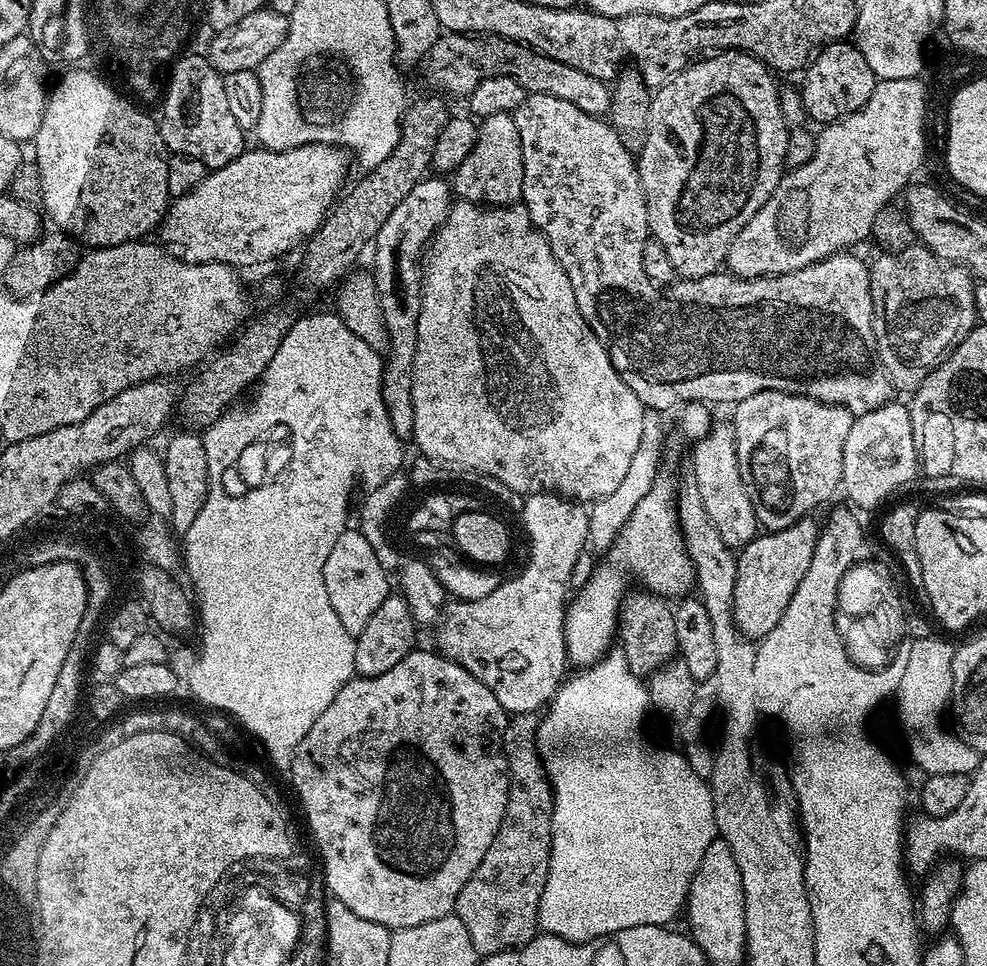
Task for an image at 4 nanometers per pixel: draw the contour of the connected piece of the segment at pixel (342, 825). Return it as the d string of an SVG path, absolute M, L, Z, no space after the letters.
M413 650L406 658L402 658L402 662L398 662L398 666L386 670L386 674L348 680L346 686L334 694L334 702L330 702L330 706L318 714L318 722L310 726L306 738L298 742L296 753L292 755L292 784L304 807L308 828L320 847L322 879L327 891L335 899L350 906L350 910L354 910L360 918L370 918L389 930L422 926L422 922L434 922L455 909L462 886L470 882L470 874L478 870L478 862L482 862L486 850L490 850L490 842L494 842L494 834L498 834L498 826L502 826L508 805L510 777L508 760L504 757L504 732L508 729L509 713L504 711L498 698L494 698L490 686L482 686L482 682L478 682L470 670L454 660L447 660L439 651L431 651Z

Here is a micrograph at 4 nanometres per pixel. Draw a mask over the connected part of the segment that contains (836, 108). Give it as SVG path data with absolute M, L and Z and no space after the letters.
M852 42L828 44L812 57L807 68L803 69L804 85L800 88L800 96L804 99L803 111L820 122L843 120L852 112L857 112L870 98L877 86L874 70L862 58L859 48Z

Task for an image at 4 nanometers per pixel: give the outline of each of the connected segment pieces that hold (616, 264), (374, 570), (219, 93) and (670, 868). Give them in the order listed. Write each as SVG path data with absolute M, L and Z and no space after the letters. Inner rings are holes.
M533 92L525 95L523 102L517 106L514 119L518 126L518 138L522 150L522 170L524 191L522 203L530 214L532 225L540 229L546 238L550 250L554 250L554 258L566 270L566 278L570 278L570 286L574 286L574 298L578 302L578 310L586 318L586 322L594 330L594 334L602 342L614 370L634 390L634 394L644 403L645 409L675 409L685 402L711 402L716 404L735 405L737 402L750 398L750 394L758 394L766 390L789 392L795 396L809 396L812 400L821 400L823 404L837 404L847 408L853 414L869 412L881 408L893 399L894 385L888 375L880 367L872 325L872 295L870 294L870 271L867 263L863 264L856 254L837 254L827 260L819 260L816 264L806 266L797 272L785 276L760 276L757 280L742 280L731 275L713 274L700 280L681 279L667 291L657 288L650 278L646 278L646 270L642 270L642 246L650 239L648 231L648 211L646 198L640 181L640 169L633 153L622 146L616 131L607 119L586 114L574 106L574 102L566 102L566 98L554 98L550 94Z
M346 528L334 542L334 547L326 558L323 581L326 582L330 604L348 633L353 636L361 633L362 627L366 626L366 622L370 620L370 615L374 614L374 611L390 594L386 576L388 576L387 571L378 562L370 542L366 541L358 528Z
M207 55L183 56L175 61L162 96L164 117L158 120L160 139L169 153L200 160L209 170L215 170L243 154L246 132L234 122L234 114L230 114L224 76L216 71L211 59Z
M612 650L609 651L601 660L596 663L587 665L577 676L569 675L567 679L561 683L560 687L556 689L554 699L551 701L550 709L552 713L549 714L548 720L554 727L560 728L560 749L556 752L556 757L553 758L552 764L550 760L550 779L552 782L552 857L550 858L550 866L548 867L548 887L544 889L542 898L540 899L540 915L538 917L538 924L545 933L553 936L561 936L564 940L573 942L592 942L597 938L608 938L613 934L618 934L622 930L626 930L630 926L646 926L647 924L663 924L667 925L668 920L672 920L676 915L681 915L682 909L685 907L688 899L688 887L694 878L694 874L698 870L698 866L702 862L702 854L706 854L706 846L710 846L710 842L718 839L716 830L716 819L714 818L714 802L712 801L711 787L706 783L705 777L694 774L694 770L690 770L688 760L679 751L671 752L668 748L663 748L660 744L655 744L650 737L644 733L644 723L648 720L648 712L650 716L650 701L648 699L648 690L645 681L641 677L636 676L630 669L624 657L623 651ZM580 896L588 896L589 904L586 901L580 900Z

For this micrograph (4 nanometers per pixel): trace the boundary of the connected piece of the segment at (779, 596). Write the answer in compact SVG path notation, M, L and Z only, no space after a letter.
M805 518L777 532L765 531L739 549L736 556L732 617L745 640L763 640L766 634L770 634L770 630L774 630L774 626L778 626L786 606L790 606L790 598L794 598L798 582L802 582L806 570L810 570L810 558L820 536L821 525L814 521Z

